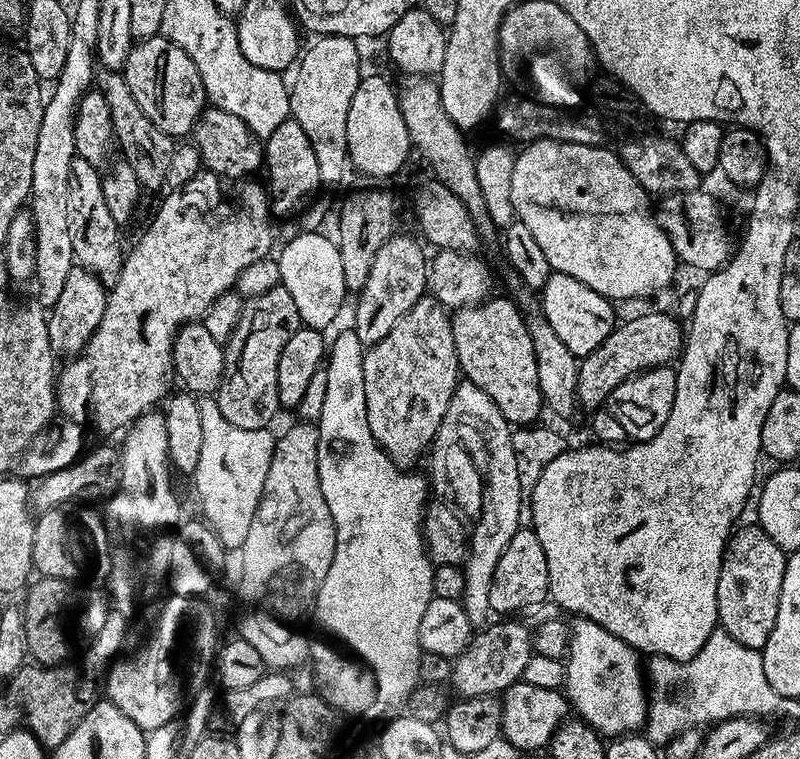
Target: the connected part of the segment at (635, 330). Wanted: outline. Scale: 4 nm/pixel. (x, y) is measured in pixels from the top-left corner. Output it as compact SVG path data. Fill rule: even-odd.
M644 312L633 320L617 323L616 329L590 354L580 361L578 370L578 404L581 409L595 410L605 407L611 392L620 383L633 376L639 376L649 368L671 365L684 351L686 328L675 315L667 316L664 312Z

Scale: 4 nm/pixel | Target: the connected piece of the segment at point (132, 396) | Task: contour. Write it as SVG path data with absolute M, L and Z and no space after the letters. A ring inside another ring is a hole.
M200 170L185 188L170 193L161 202L156 217L149 222L140 241L133 246L132 252L130 248L125 255L122 270L110 286L106 314L102 314L98 330L94 330L84 351L69 359L65 368L63 365L59 369L56 407L67 419L84 424L89 416L98 431L119 433L131 426L139 416L153 411L174 388L172 347L176 333L184 325L204 317L212 303L235 285L246 266L269 259L273 223L269 201L260 200L253 208L235 208L224 201L220 184L221 177L216 173Z

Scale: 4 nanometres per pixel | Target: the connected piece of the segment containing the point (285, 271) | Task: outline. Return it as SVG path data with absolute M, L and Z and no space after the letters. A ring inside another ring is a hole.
M297 231L297 236L278 253L280 261L280 282L283 288L290 290L294 306L298 306L300 323L305 328L318 328L329 325L338 306L346 299L346 289L342 278L342 254L335 239L324 236L323 231Z

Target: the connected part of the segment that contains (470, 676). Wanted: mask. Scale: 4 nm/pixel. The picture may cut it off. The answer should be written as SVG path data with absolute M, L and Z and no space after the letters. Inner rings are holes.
M500 618L497 624L489 623L473 635L461 656L452 660L451 687L456 687L455 695L491 696L503 694L507 688L521 683L526 670L526 662L534 655L532 634L529 625L519 624L516 618Z

